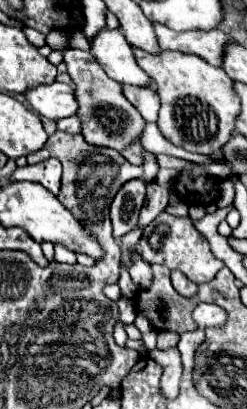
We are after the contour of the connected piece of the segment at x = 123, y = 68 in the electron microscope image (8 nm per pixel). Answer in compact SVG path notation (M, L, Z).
M102 28L90 40L90 54L96 58L96 62L100 62L100 66L112 80L136 86L150 84L148 74L136 64L132 48L128 46L124 34L118 28L116 30Z

